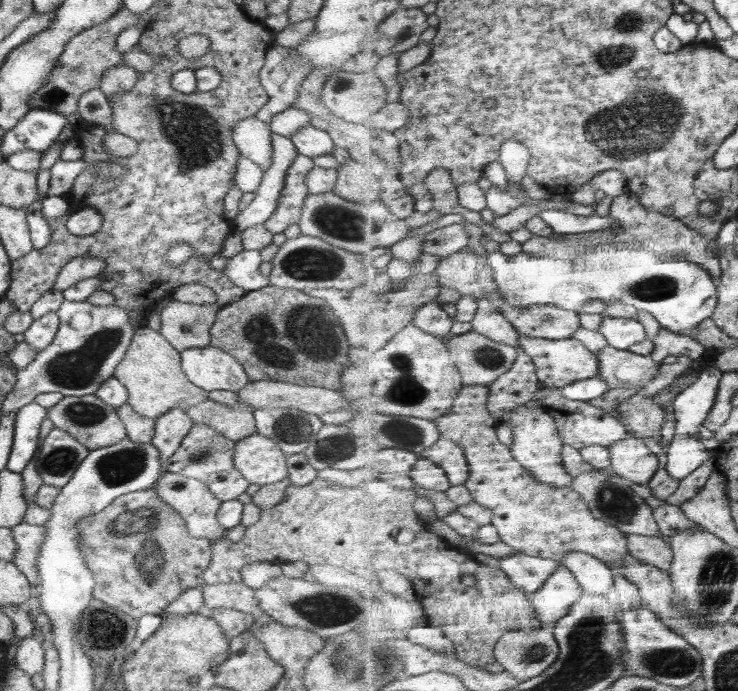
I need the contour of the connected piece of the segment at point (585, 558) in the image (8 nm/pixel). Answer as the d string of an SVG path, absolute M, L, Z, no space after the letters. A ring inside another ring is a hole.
M570 552L561 564L570 568L580 584L592 594L610 594L616 572L601 558L587 552Z

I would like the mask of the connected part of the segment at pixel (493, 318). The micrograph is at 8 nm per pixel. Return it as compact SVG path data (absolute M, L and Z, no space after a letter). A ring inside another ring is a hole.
M489 299L479 302L479 310L472 321L474 331L486 334L498 342L505 342L512 346L521 346L521 334L505 314Z

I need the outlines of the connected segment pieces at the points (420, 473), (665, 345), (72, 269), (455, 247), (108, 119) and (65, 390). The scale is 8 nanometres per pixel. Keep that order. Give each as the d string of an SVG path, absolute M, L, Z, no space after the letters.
M421 458L405 481L417 483L428 490L438 490L438 492L445 493L453 486L449 472L428 458Z
M667 328L659 331L654 342L655 350L651 355L660 365L664 365L664 360L668 356L677 356L679 358L684 353L690 354L693 359L703 361L705 354L708 352L706 346L694 337L672 332Z
M89 255L76 256L60 269L55 287L64 291L84 278L97 276L102 268L106 268L106 261L103 259Z
M464 223L446 226L427 234L424 252L446 258L469 246L472 239Z
M88 89L80 95L78 101L78 114L82 116L82 121L90 121L102 125L106 131L112 129L112 108L102 90Z
M65 300L57 313L59 327L56 336L46 349L37 351L32 363L17 370L17 380L4 399L2 412L16 413L39 394L49 392L60 393L64 397L94 395L98 387L113 376L136 329L130 323L126 310L118 305L96 306L88 301Z

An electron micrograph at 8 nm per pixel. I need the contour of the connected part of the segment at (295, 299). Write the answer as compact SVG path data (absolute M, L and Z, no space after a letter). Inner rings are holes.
M266 286L245 292L240 300L218 310L210 328L210 345L229 352L244 367L252 381L278 381L295 385L321 386L340 391L350 376L354 376L356 360L348 360L350 345L334 311L321 299L304 291Z

